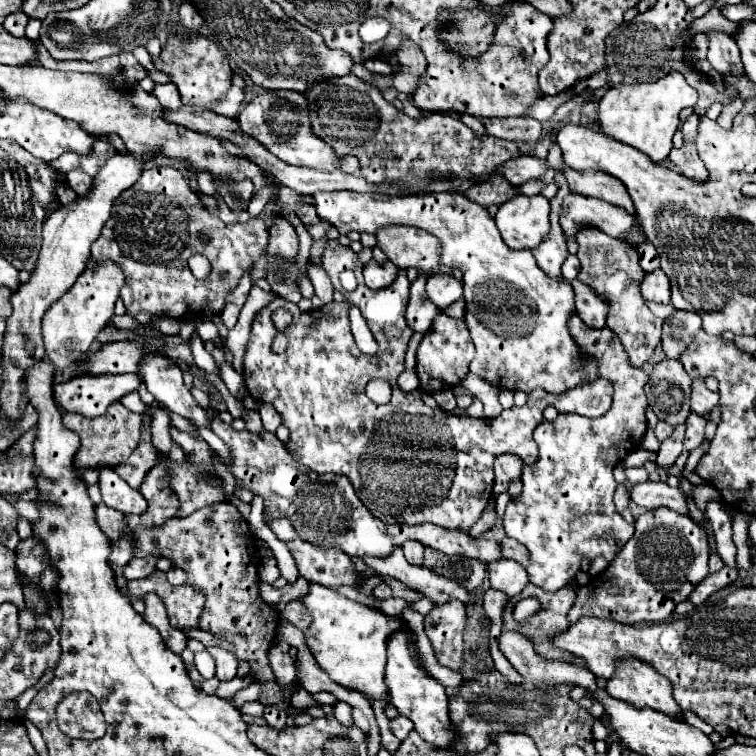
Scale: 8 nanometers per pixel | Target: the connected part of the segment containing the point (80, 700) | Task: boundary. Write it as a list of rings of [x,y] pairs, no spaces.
[[[88,691],[68,693],[68,697],[56,705],[56,721],[60,731],[72,739],[94,741],[106,733],[100,705]]]

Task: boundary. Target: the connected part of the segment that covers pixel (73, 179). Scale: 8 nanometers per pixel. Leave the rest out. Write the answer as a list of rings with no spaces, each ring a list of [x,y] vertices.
[[[72,169],[68,171],[68,185],[78,193],[78,195],[84,195],[90,191],[90,185],[92,185],[92,177],[88,173],[84,173],[82,169]]]

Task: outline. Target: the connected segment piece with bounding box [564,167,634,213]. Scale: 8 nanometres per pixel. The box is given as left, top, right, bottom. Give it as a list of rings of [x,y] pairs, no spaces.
[[[564,167],[564,177],[566,177],[572,193],[582,193],[582,195],[588,195],[588,197],[596,197],[596,199],[608,201],[616,207],[622,207],[628,213],[634,213],[632,199],[628,197],[628,191],[626,191],[624,183],[620,183],[616,177],[612,177],[608,173],[600,173],[600,171],[580,173],[580,171],[568,169],[568,167]]]

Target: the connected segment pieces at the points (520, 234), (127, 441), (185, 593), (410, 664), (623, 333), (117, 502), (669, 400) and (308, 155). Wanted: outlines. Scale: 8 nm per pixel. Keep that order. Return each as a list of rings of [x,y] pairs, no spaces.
[[[516,195],[500,205],[494,221],[510,249],[536,249],[550,229],[550,201],[544,195]]]
[[[114,403],[108,407],[108,411],[100,417],[76,417],[76,413],[64,413],[64,425],[68,429],[72,429],[74,433],[80,435],[82,445],[80,451],[76,453],[76,467],[78,469],[90,469],[90,467],[112,467],[124,459],[128,459],[128,455],[132,455],[132,451],[136,449],[138,441],[140,441],[140,429],[142,429],[142,415],[130,413],[128,409],[124,409],[120,403]]]
[[[154,573],[146,579],[128,583],[128,593],[132,597],[144,597],[150,591],[154,591],[158,597],[162,597],[172,627],[198,629],[198,617],[202,613],[204,599],[206,599],[200,589],[194,589],[190,585],[174,587],[166,581],[164,573]]]
[[[396,633],[390,637],[388,641],[388,667],[386,667],[386,683],[390,689],[390,703],[398,709],[400,715],[408,717],[414,723],[416,733],[440,747],[440,749],[452,749],[452,745],[456,743],[456,733],[452,729],[452,719],[450,719],[450,709],[448,709],[448,695],[444,691],[444,687],[430,677],[428,673],[424,673],[424,669],[420,669],[416,665],[416,659],[410,653],[408,647],[408,637],[406,633]]]
[[[588,227],[576,235],[578,239],[578,259],[582,263],[578,279],[586,285],[590,285],[596,293],[600,293],[608,305],[610,305],[610,315],[608,315],[608,329],[612,329],[618,339],[622,341],[632,367],[642,367],[656,345],[662,341],[662,319],[654,317],[652,311],[646,307],[644,297],[640,295],[640,281],[644,277],[644,271],[638,263],[638,253],[636,247],[628,245],[626,241],[608,237],[604,231]]]
[[[112,469],[100,471],[100,489],[102,489],[104,503],[126,515],[130,515],[130,513],[142,515],[148,507],[142,493],[132,489],[130,485],[124,485],[124,479],[120,475],[116,475]]]
[[[678,359],[660,361],[646,385],[646,397],[660,421],[680,425],[690,413],[690,383]]]
[[[264,91],[246,103],[238,115],[240,131],[254,137],[260,145],[264,145],[272,155],[280,157],[280,161],[288,165],[316,167],[316,169],[340,169],[342,159],[336,157],[328,145],[318,139],[310,129],[306,99],[296,91]]]

